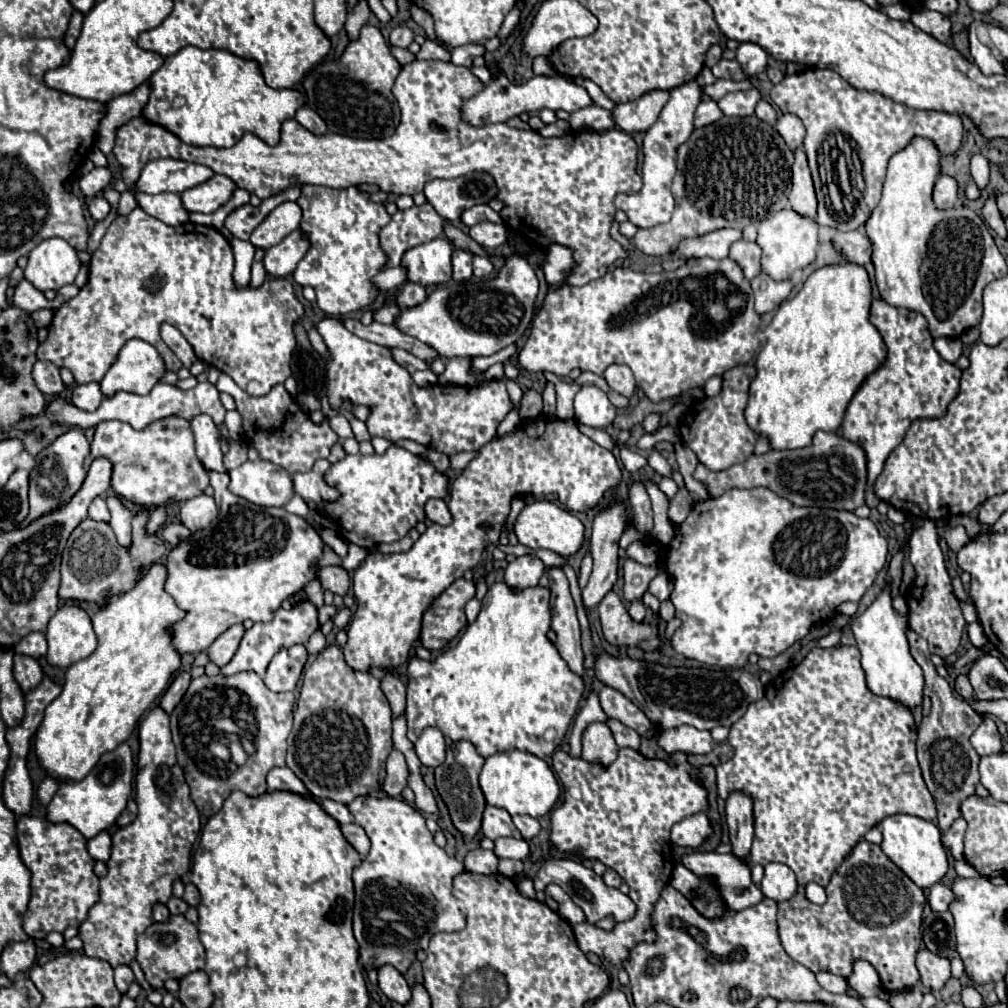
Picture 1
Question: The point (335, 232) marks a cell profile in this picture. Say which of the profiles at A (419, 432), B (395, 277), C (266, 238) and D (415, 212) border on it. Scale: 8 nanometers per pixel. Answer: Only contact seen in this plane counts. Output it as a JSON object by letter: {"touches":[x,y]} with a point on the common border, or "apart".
{"A":{"touches":[332,317]},"B":{"touches":[375,276]},"C":{"touches":[301,213]},"D":{"touches":[381,243]}}

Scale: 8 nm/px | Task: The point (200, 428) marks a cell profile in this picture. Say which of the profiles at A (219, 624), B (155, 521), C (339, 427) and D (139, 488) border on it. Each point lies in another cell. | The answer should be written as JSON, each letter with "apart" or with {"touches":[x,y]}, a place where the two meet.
{"A":{"touches":[217,471]},"B":"apart","C":"apart","D":{"touches":[195,450]}}

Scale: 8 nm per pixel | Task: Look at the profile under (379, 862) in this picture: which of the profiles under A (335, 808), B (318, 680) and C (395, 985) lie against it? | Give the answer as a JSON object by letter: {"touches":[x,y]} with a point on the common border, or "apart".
{"A":{"touches":[350,812]},"B":{"touches":[359,796]},"C":{"touches":[390,964]}}

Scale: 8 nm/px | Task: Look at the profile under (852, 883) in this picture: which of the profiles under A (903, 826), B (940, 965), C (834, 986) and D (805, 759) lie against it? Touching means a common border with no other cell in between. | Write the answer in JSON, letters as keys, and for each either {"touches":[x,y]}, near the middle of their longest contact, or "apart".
{"A":{"touches":[900,869]},"B":{"touches":[916,965]},"C":{"touches":[832,974]},"D":{"touches":[843,860]}}

